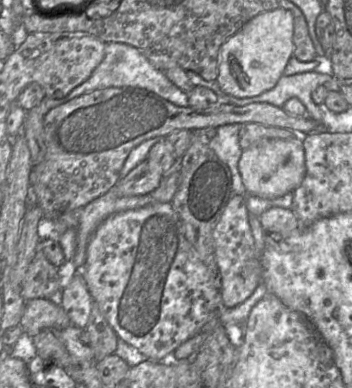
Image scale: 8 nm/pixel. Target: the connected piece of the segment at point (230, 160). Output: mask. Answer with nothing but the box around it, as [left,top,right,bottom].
[208,124,248,197]

